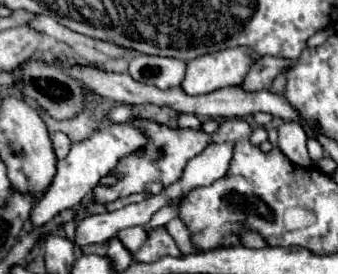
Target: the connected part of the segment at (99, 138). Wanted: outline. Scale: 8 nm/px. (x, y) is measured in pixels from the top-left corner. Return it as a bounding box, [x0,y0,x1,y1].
[31,119,147,227]

